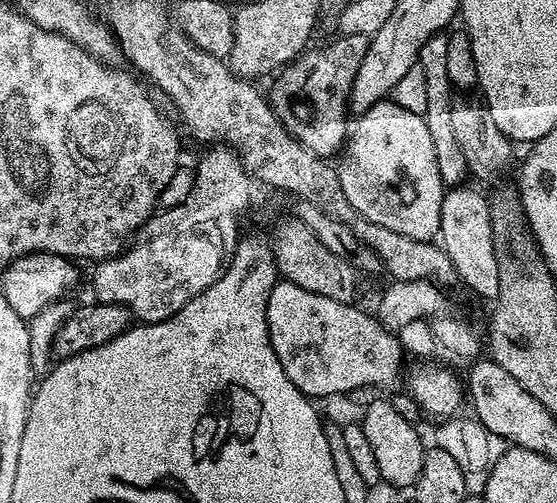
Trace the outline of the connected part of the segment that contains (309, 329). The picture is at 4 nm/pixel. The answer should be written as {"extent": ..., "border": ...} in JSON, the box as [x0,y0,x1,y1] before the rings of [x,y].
{"extent":[265,281,404,401],"border":[[[280,281],[272,289],[265,309],[270,344],[280,365],[284,365],[284,373],[288,373],[288,381],[311,400],[319,401],[325,395],[346,395],[361,387],[390,387],[402,371],[404,350],[399,336],[381,326],[371,312],[369,315],[361,311],[354,303],[332,301],[332,297],[320,297],[308,289],[300,289],[300,285]]]}

